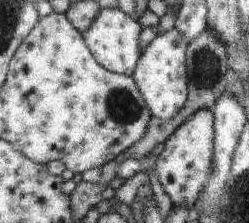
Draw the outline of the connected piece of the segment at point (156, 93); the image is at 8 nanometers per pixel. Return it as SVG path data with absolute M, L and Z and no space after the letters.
M174 27L158 34L138 60L132 78L137 82L138 89L145 93L145 102L149 106L152 117L169 120L184 107L186 97L189 97L189 89L186 89L188 65L184 65L184 55L187 55L186 45L189 43L189 39Z

